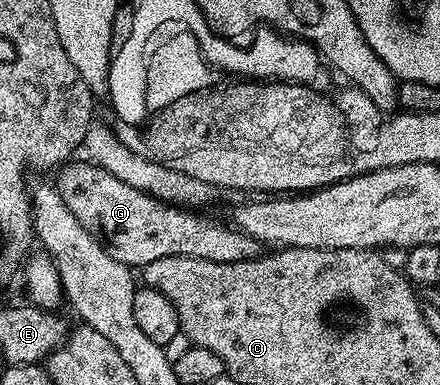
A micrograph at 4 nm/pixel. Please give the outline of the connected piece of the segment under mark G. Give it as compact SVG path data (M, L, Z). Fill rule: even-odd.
M87 159L76 160L69 160L55 174L54 184L58 195L62 197L62 203L70 207L74 219L78 219L86 231L93 233L109 255L118 259L118 263L143 267L146 263L154 263L154 259L167 257L238 263L261 256L261 241L246 235L241 229L211 221L208 217L199 217L196 213L190 213L189 208L159 201L141 189L122 183L122 179L110 175L110 171L100 165L93 165Z

